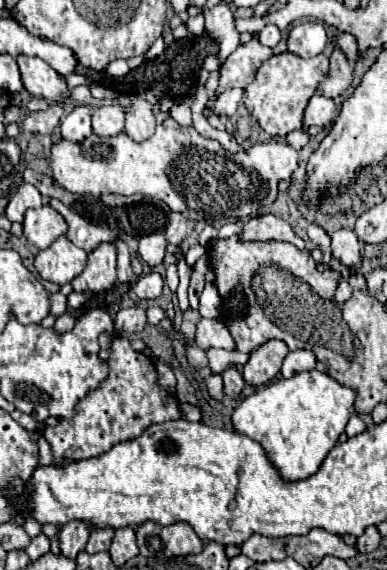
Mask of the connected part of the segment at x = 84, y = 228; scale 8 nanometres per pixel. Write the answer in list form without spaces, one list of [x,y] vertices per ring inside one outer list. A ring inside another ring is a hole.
[[[46,197],[46,201],[66,219],[66,223],[68,223],[68,233],[66,233],[66,237],[68,237],[74,245],[78,245],[78,247],[82,247],[84,251],[90,253],[90,251],[94,251],[100,243],[116,243],[118,233],[106,229],[101,224],[94,224],[86,218],[80,217],[78,213],[74,213],[72,209],[68,209],[62,201],[58,201],[58,199],[54,199],[54,197]]]

